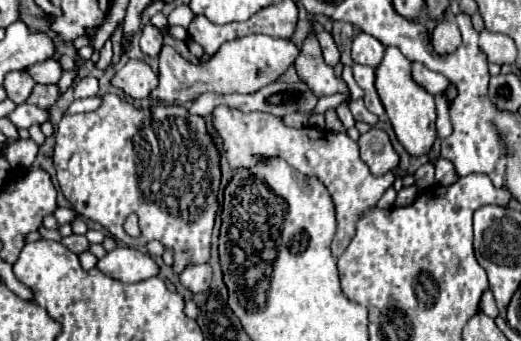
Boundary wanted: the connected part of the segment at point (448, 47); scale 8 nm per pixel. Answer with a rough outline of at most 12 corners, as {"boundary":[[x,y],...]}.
{"boundary":[[440,20],[432,30],[438,54],[452,54],[461,43],[452,20]]}

